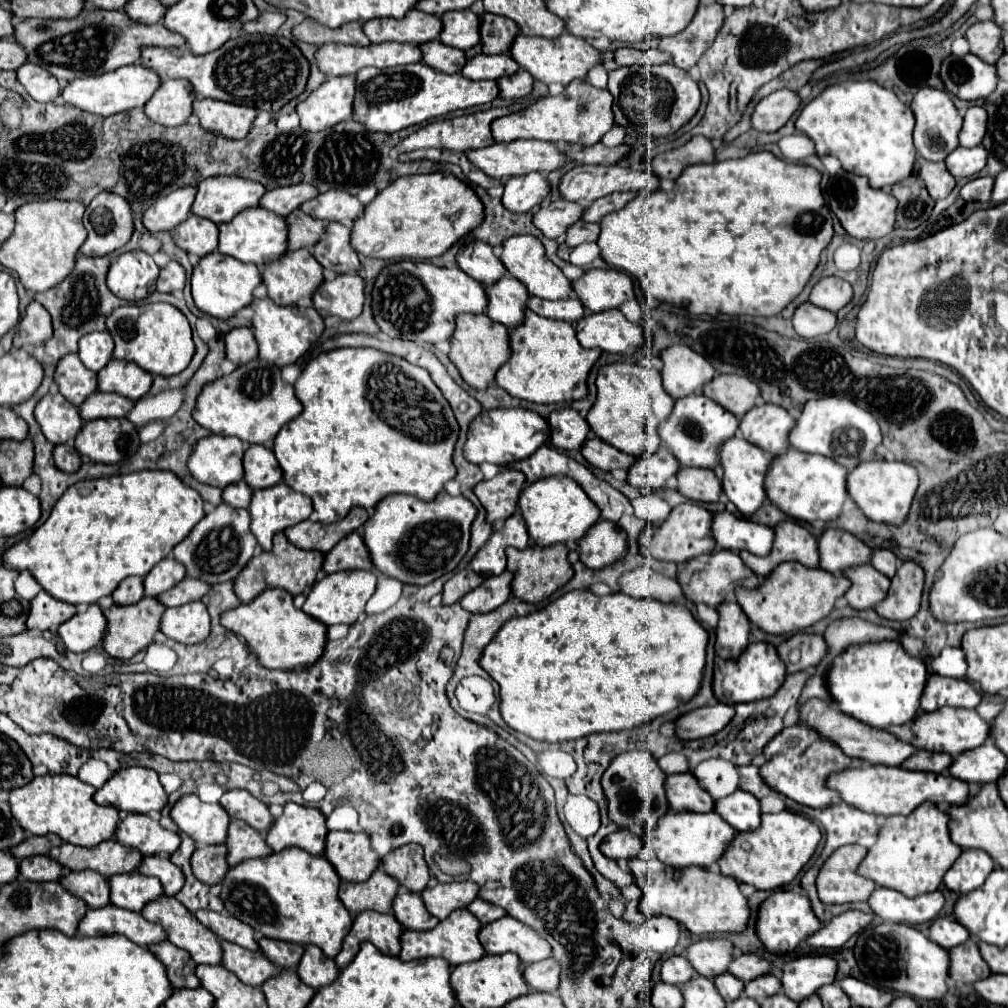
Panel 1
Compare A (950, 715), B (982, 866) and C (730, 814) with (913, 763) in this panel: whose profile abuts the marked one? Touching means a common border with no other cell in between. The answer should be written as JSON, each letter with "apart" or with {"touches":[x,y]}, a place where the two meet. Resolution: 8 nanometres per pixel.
{"A":{"touches":[935,752]},"B":"apart","C":"apart"}

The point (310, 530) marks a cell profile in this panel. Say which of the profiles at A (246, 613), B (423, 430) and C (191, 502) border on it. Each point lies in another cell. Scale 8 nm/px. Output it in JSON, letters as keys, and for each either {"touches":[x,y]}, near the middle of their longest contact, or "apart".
{"A":"apart","B":{"touches":[346,515]},"C":"apart"}

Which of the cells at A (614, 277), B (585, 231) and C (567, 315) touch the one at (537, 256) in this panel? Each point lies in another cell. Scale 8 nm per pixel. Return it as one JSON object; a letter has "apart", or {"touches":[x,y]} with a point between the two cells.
{"A":{"touches":[572,288]},"B":"apart","C":{"touches":[549,299]}}

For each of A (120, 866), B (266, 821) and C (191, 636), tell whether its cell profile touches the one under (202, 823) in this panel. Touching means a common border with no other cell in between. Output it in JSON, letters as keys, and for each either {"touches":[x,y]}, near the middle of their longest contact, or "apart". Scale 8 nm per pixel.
{"A":"apart","B":{"touches":[225,810]},"C":"apart"}

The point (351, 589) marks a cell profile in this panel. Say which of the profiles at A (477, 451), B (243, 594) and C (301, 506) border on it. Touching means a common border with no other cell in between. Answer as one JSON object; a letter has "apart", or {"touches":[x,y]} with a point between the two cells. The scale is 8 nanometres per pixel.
{"A":"apart","B":{"touches":[310,587]},"C":"apart"}

